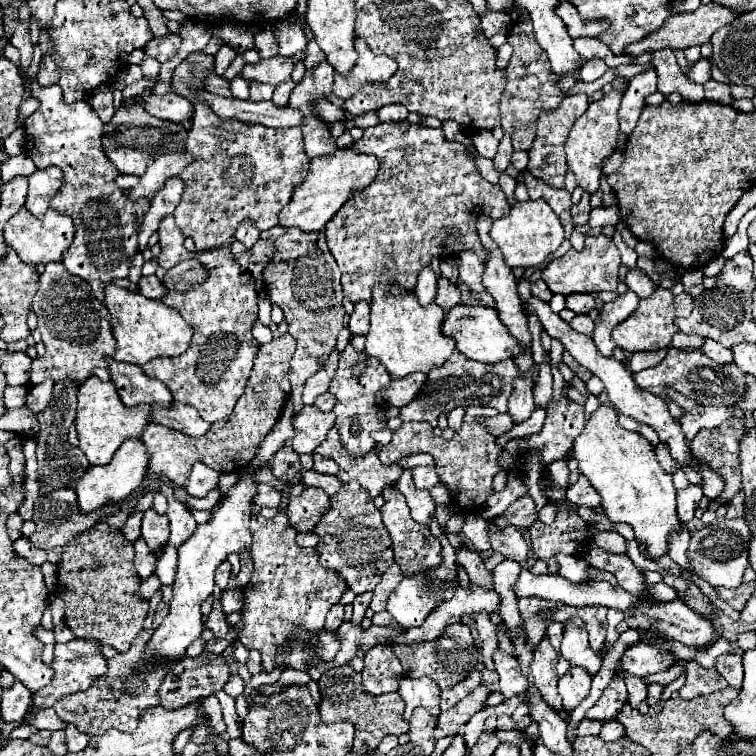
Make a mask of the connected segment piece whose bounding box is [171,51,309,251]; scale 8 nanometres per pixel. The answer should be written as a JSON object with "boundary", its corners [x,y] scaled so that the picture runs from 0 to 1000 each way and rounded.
{"boundary":[[[258,67],[229,91],[226,102],[229,120],[250,131],[258,142],[245,189],[246,201],[258,205],[258,213],[237,229],[245,247],[229,284],[239,308],[258,319],[261,332],[303,324],[324,290],[332,290],[343,306],[364,300],[369,279],[382,269],[388,250],[409,226],[409,208],[403,208],[396,168],[364,171],[340,163],[298,160],[266,134],[258,120],[271,118],[274,99],[282,91],[284,75]]]}

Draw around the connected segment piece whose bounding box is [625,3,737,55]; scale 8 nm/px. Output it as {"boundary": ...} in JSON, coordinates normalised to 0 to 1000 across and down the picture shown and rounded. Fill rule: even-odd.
{"boundary":[[[935,4],[935,7],[927,7],[922,15],[914,15],[914,17],[893,17],[888,20],[880,33],[861,44],[858,49],[853,49],[851,54],[845,57],[837,57],[837,60],[829,60],[827,62],[827,70],[832,73],[845,73],[851,67],[869,67],[869,65],[880,65],[880,62],[888,62],[888,65],[909,65],[914,60],[933,60],[938,57],[940,46],[951,38],[951,36],[959,36],[964,30],[970,30],[975,22],[975,17],[970,17],[970,12],[959,12],[956,7],[946,7],[946,4]]]}

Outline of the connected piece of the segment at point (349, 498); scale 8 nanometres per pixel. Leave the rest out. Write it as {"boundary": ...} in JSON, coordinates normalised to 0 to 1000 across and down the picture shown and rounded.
{"boundary":[[[472,636],[456,639],[448,652],[437,657],[437,675],[417,694],[414,705],[422,710],[419,729],[425,731],[422,742],[433,753],[446,753],[467,784],[493,782],[504,769],[504,758],[520,747],[520,726],[512,700],[504,689],[504,676],[493,668],[485,647]]]}

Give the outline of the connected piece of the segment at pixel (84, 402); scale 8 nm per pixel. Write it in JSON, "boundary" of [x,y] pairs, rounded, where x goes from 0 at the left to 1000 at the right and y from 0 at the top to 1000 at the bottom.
{"boundary":[[[123,496],[110,509],[104,509],[102,525],[104,525],[104,533],[102,533],[99,560],[104,573],[104,594],[115,602],[120,615],[142,615],[163,583],[184,581],[192,565],[197,562],[200,538],[197,536],[184,536],[176,541],[165,538],[147,504],[139,507]]]}

